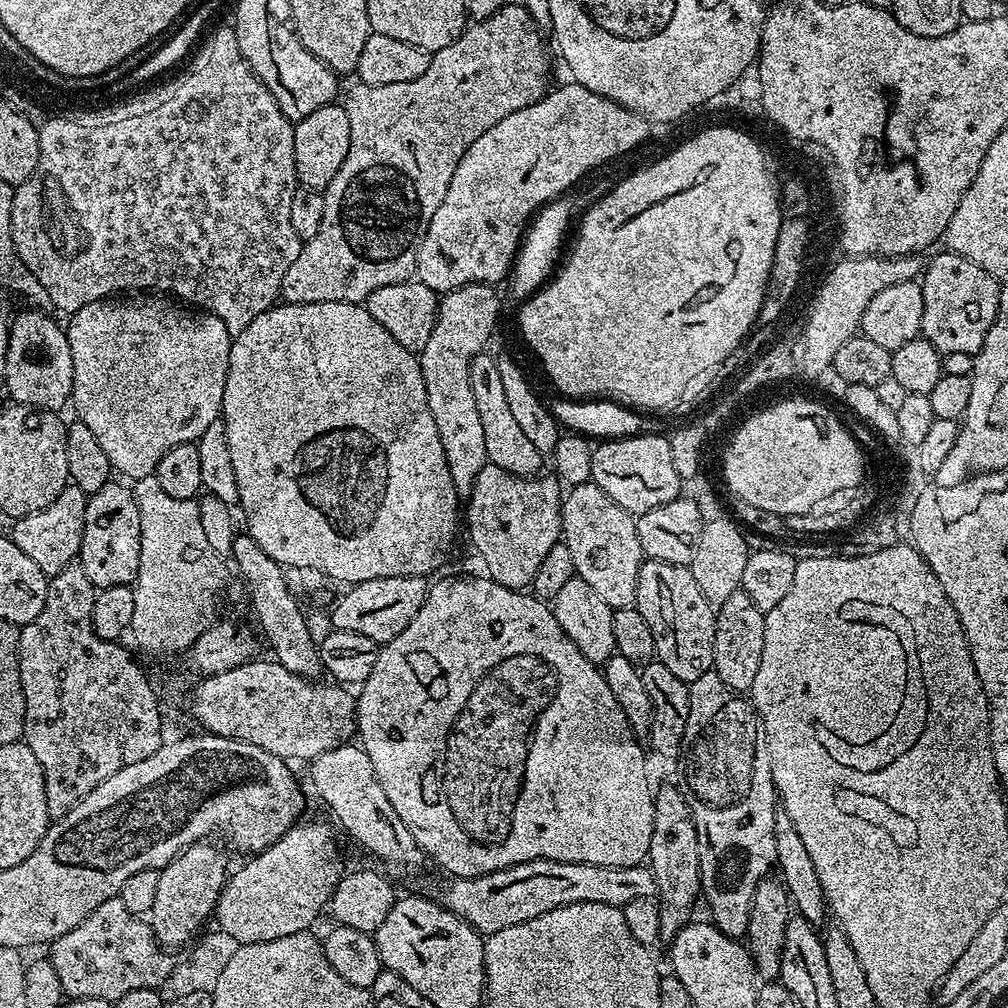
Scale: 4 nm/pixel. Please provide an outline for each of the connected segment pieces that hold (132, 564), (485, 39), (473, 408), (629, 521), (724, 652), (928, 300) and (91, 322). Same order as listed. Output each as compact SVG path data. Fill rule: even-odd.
M107 482L88 496L78 562L86 570L86 578L90 578L93 588L97 590L114 584L131 585L136 579L142 522L131 487L124 484Z
M505 2L498 11L489 16L477 19L469 23L458 39L450 42L445 48L439 48L432 53L432 61L426 74L418 74L418 78L406 82L390 82L389 84L361 84L353 82L348 88L348 97L342 100L346 114L350 118L350 150L346 154L346 162L338 166L338 174L323 189L326 210L322 214L322 226L318 226L318 234L314 238L303 241L298 258L290 262L290 270L286 270L286 278L282 278L280 295L289 304L305 304L306 302L318 302L319 300L346 300L349 302L364 302L368 296L378 288L393 284L399 280L407 280L417 271L416 252L419 250L420 240L428 228L434 210L445 197L450 178L461 161L462 154L466 148L486 130L490 130L502 118L530 106L535 100L543 98L545 92L549 91L548 84L548 52L544 49L544 40L539 36L536 18L529 14L523 3Z
M469 283L462 285L461 288L450 289L449 292L443 293L438 300L434 330L430 330L430 339L427 340L426 346L418 354L422 378L426 382L426 402L430 406L430 414L434 414L434 426L438 426L438 438L442 438L442 450L446 450L446 466L450 466L450 478L454 478L456 495L461 498L466 498L471 494L472 483L474 482L474 478L478 476L478 470L484 464L489 463L488 455L486 454L486 434L482 434L482 418L478 418L478 406L474 402L474 390L470 382L470 366L472 365L472 357L483 353L487 349L484 347L487 346L488 339L491 338L492 331L496 328L496 319L500 316L500 296L495 290L497 289L491 283Z
M587 482L585 484L573 484L567 489L566 495L562 500L562 542L566 546L570 546L570 554L574 558L574 566L576 567L576 575L583 577L584 580L594 586L594 590L598 590L598 594L602 594L602 598L606 598L606 602L611 608L626 608L636 603L636 591L638 590L638 574L640 573L640 566L644 563L646 557L642 546L638 542L638 530L636 529L636 521L633 513L627 512L625 508L620 506L618 502L612 500L606 494L606 490L602 490L596 484Z
M743 590L730 594L726 602L716 608L716 629L714 630L714 671L723 678L735 692L744 694L758 678L758 665L762 662L762 642L766 642L764 613L754 604L754 598Z
M951 250L943 251L938 253L929 264L927 261L922 272L924 309L922 310L920 331L923 339L931 341L933 346L945 357L968 356L968 358L974 358L982 350L982 346L986 342L986 334L996 320L996 311L1000 309L1001 281L970 258Z
M116 294L111 298L92 300L84 304L77 312L71 313L67 321L66 331L70 342L70 354L74 358L74 386L72 387L71 403L76 404L75 415L90 430L94 430L94 438L98 438L98 446L102 446L106 458L110 458L113 469L124 476L150 476L155 473L158 462L170 446L190 444L199 440L202 430L210 426L210 422L221 419L226 390L226 370L230 366L230 350L232 349L233 333L229 332L226 322L215 316L213 312L193 310L175 299L164 294Z

